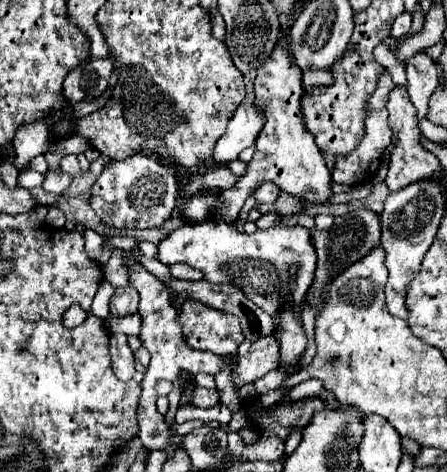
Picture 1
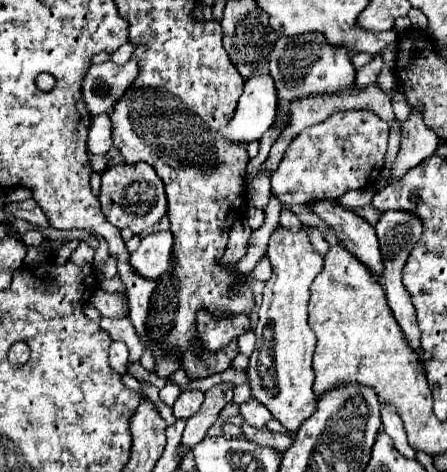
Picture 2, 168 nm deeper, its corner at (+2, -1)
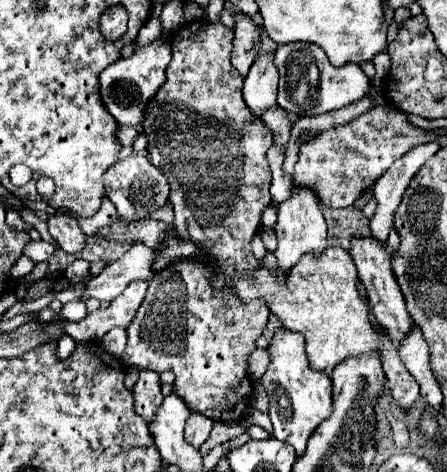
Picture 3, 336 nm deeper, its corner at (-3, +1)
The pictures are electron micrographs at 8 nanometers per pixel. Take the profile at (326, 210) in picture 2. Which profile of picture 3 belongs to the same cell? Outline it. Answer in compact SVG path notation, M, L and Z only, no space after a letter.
M373 236L351 238L351 256L353 256L353 262L359 270L359 280L363 282L363 286L367 290L367 296L369 296L369 302L371 302L371 308L373 308L377 322L387 328L389 336L395 342L403 340L405 332L409 332L409 328L411 328L411 316L405 308L407 306L405 298L403 298L399 284L393 276L393 268L391 268L393 254L391 254L391 250L387 250L387 246L381 244L379 240L375 240Z

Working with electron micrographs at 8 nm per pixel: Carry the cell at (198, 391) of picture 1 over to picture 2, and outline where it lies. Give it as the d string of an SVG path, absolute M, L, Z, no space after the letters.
M182 392L174 404L174 416L176 418L188 418L188 412L196 412L204 402L204 392Z

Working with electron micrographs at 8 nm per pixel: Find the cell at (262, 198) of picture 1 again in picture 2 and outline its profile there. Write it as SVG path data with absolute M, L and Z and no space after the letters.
M344 110L328 116L324 122L302 130L288 146L280 168L272 174L272 192L284 206L308 206L320 200L338 200L348 190L370 186L378 180L384 168L384 156L388 146L388 124L370 110Z

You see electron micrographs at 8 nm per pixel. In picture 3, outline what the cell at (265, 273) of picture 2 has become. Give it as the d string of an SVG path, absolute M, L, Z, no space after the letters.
M262 227L259 236L268 252L274 252L277 248L277 237L273 229Z

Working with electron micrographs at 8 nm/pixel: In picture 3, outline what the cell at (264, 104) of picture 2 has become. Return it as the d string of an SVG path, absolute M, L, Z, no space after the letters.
M273 54L257 58L249 74L245 76L245 86L243 86L245 104L255 118L261 118L267 110L279 106L277 84L279 84L279 76L273 64Z

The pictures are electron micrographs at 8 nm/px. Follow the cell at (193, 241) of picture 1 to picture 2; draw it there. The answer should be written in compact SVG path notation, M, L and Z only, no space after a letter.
M160 230L144 236L140 246L130 254L128 264L136 274L148 280L158 280L160 274L172 268L172 234L168 230Z

